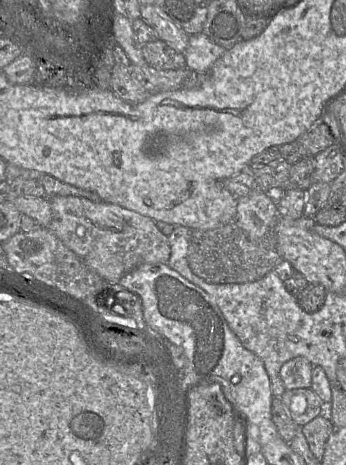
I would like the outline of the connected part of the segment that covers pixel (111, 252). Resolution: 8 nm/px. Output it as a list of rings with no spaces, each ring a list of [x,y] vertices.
[[[77,196],[47,197],[52,209],[48,226],[63,244],[72,250],[89,268],[99,274],[109,285],[118,285],[120,279],[144,264],[167,264],[171,254],[168,237],[156,226],[154,220],[138,212],[109,202],[96,203]]]

